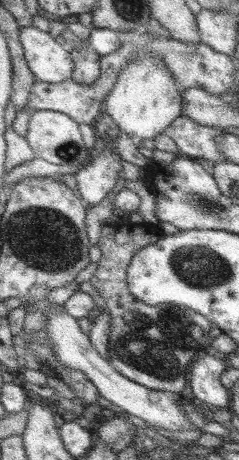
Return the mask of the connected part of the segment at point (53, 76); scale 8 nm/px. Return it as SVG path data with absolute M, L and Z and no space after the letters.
M32 25L23 27L20 28L19 41L25 61L36 81L56 84L72 77L75 65L70 51L59 44L49 32Z

